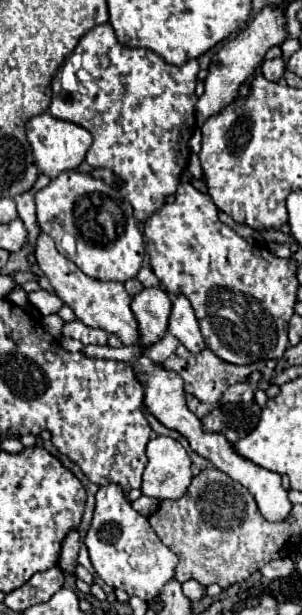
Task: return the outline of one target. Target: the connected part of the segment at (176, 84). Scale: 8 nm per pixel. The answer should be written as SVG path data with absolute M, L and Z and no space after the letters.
M100 24L100 26L94 26L90 32L86 32L84 36L82 36L82 40L78 42L78 46L74 48L74 52L78 52L78 54L82 54L82 64L84 64L84 94L80 94L80 92L62 92L62 68L60 68L60 72L56 74L56 78L54 78L54 82L52 82L52 104L50 104L50 108L48 108L48 112L52 114L52 116L56 116L56 118L62 118L62 120L68 120L68 122L74 122L74 124L80 124L80 126L84 126L92 136L94 136L94 142L92 142L92 146L90 146L90 150L88 150L88 154L86 154L86 162L92 166L92 168L108 168L108 170L112 170L122 182L128 182L128 198L124 198L124 200L128 200L130 204L132 204L132 210L134 210L134 216L136 218L140 218L140 220L146 220L146 218L150 218L154 212L158 212L164 204L166 204L166 196L170 196L170 194L174 194L176 192L176 188L178 188L178 182L180 182L180 174L182 174L182 170L184 170L184 166L186 166L186 162L188 162L188 156L190 156L190 148L188 148L188 140L190 140L190 136L192 136L192 132L194 132L194 128L196 128L196 116L194 116L194 106L196 106L196 102L198 102L198 96L196 96L196 76L198 76L198 70L200 70L200 66L198 66L198 62L196 60L190 60L190 62L186 62L184 66L172 66L172 64L168 64L168 62L164 62L156 52L152 52L152 50L146 50L146 48L128 48L128 46L122 46L118 40L116 40L116 34L114 34L114 30L112 30L112 26L110 24Z

